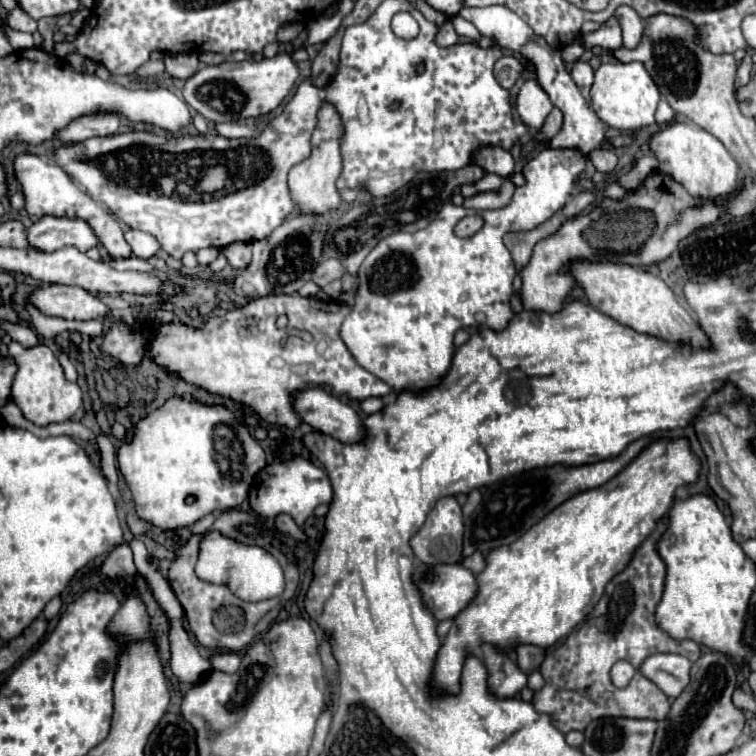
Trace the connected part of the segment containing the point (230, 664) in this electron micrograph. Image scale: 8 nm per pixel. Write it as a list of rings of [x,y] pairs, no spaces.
[[[221,651],[215,653],[215,657],[211,659],[211,665],[215,671],[223,671],[223,673],[237,673],[239,665],[241,665],[241,657],[237,653],[229,653],[229,651]]]

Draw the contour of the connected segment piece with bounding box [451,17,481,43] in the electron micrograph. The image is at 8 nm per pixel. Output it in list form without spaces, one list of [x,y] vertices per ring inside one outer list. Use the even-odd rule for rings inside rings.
[[[451,17],[451,21],[453,21],[453,25],[455,25],[455,31],[459,33],[459,35],[465,35],[465,37],[469,37],[469,39],[473,39],[473,41],[481,41],[481,33],[469,23],[469,21],[465,21],[465,19],[461,19],[461,17]]]

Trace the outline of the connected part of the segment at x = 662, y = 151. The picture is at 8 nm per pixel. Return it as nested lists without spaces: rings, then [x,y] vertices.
[[[677,121],[653,133],[649,139],[649,147],[651,147],[651,153],[659,161],[657,171],[677,179],[677,183],[681,183],[693,197],[727,195],[737,185],[739,167],[735,159],[729,155],[725,145],[715,135],[709,135],[709,131],[695,127],[693,123]]]

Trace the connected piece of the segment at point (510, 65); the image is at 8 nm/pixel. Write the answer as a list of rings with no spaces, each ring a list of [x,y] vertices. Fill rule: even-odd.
[[[511,55],[501,57],[501,59],[495,63],[495,79],[497,79],[497,83],[499,83],[501,87],[505,87],[505,89],[511,89],[511,87],[513,87],[513,83],[519,79],[521,71],[523,71],[521,59],[511,57]]]

